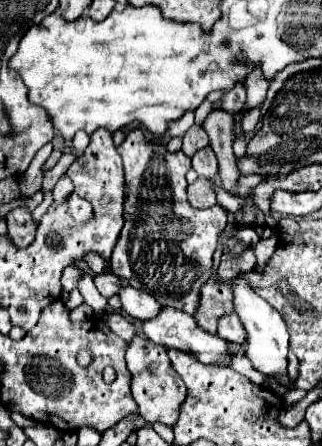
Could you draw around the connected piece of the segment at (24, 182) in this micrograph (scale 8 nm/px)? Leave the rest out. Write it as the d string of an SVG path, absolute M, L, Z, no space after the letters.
M51 142L44 145L35 155L27 171L20 177L19 189L25 197L31 197L41 190L44 176L42 166L52 151Z

